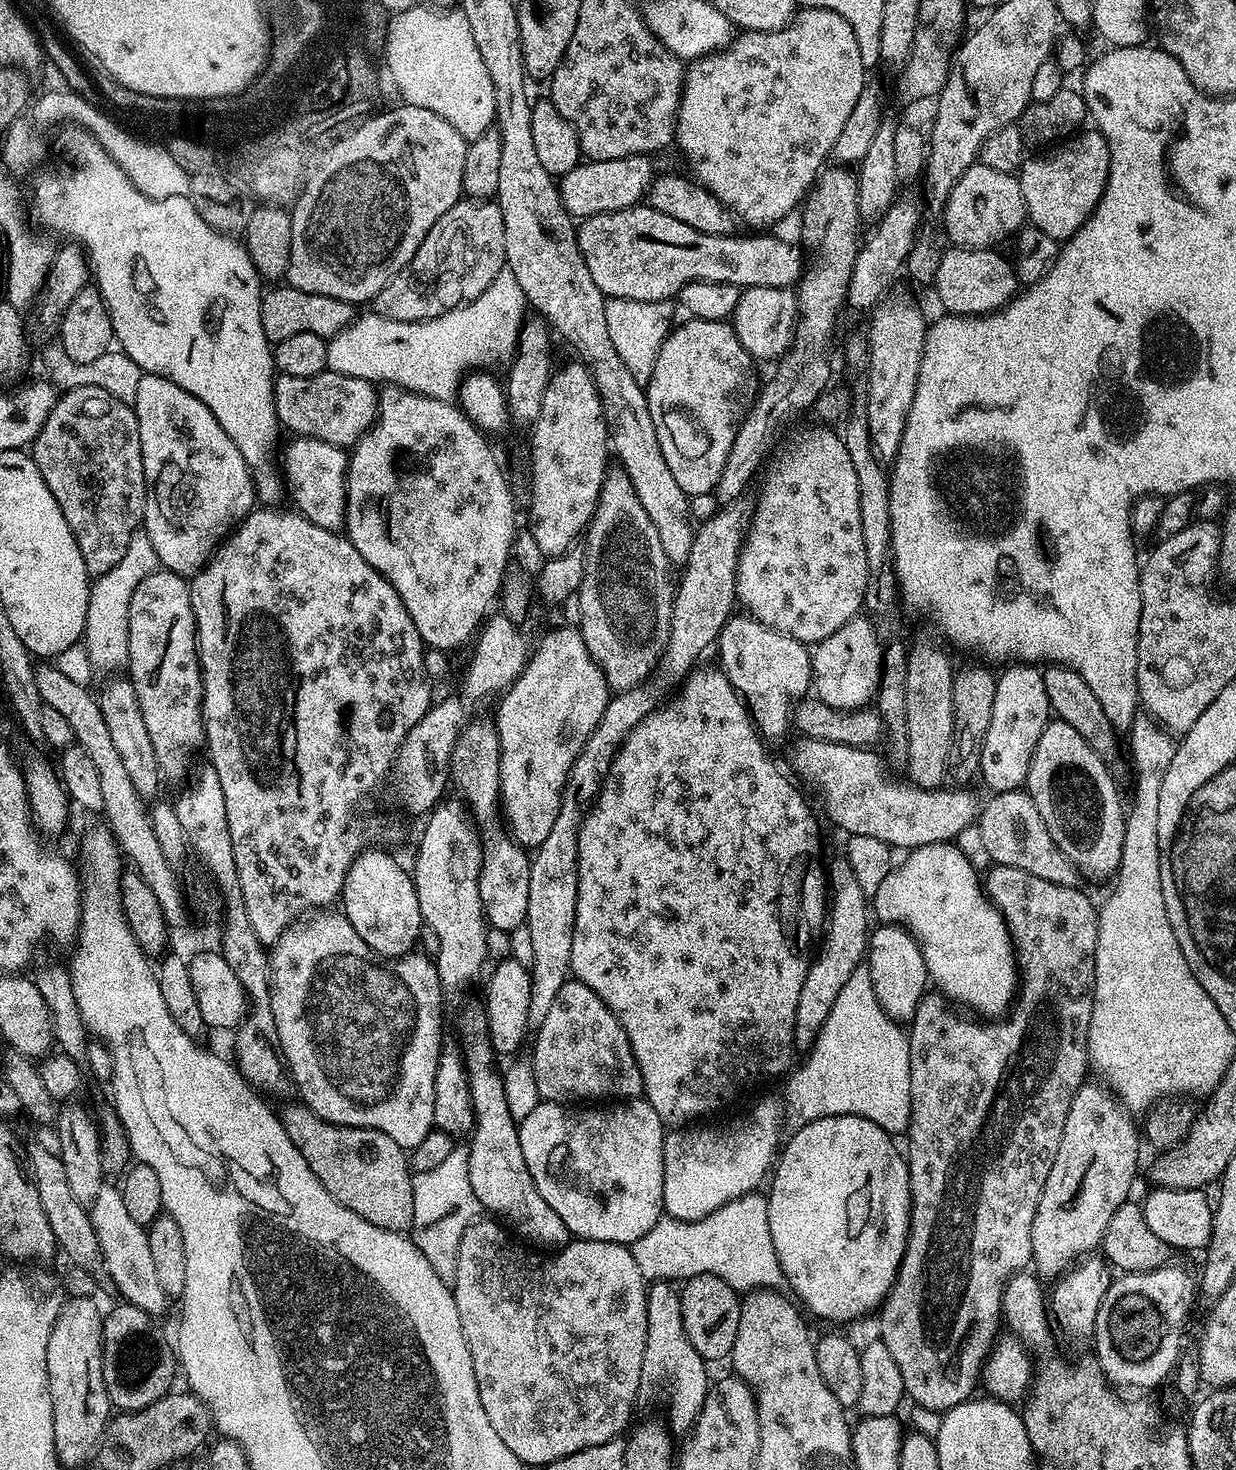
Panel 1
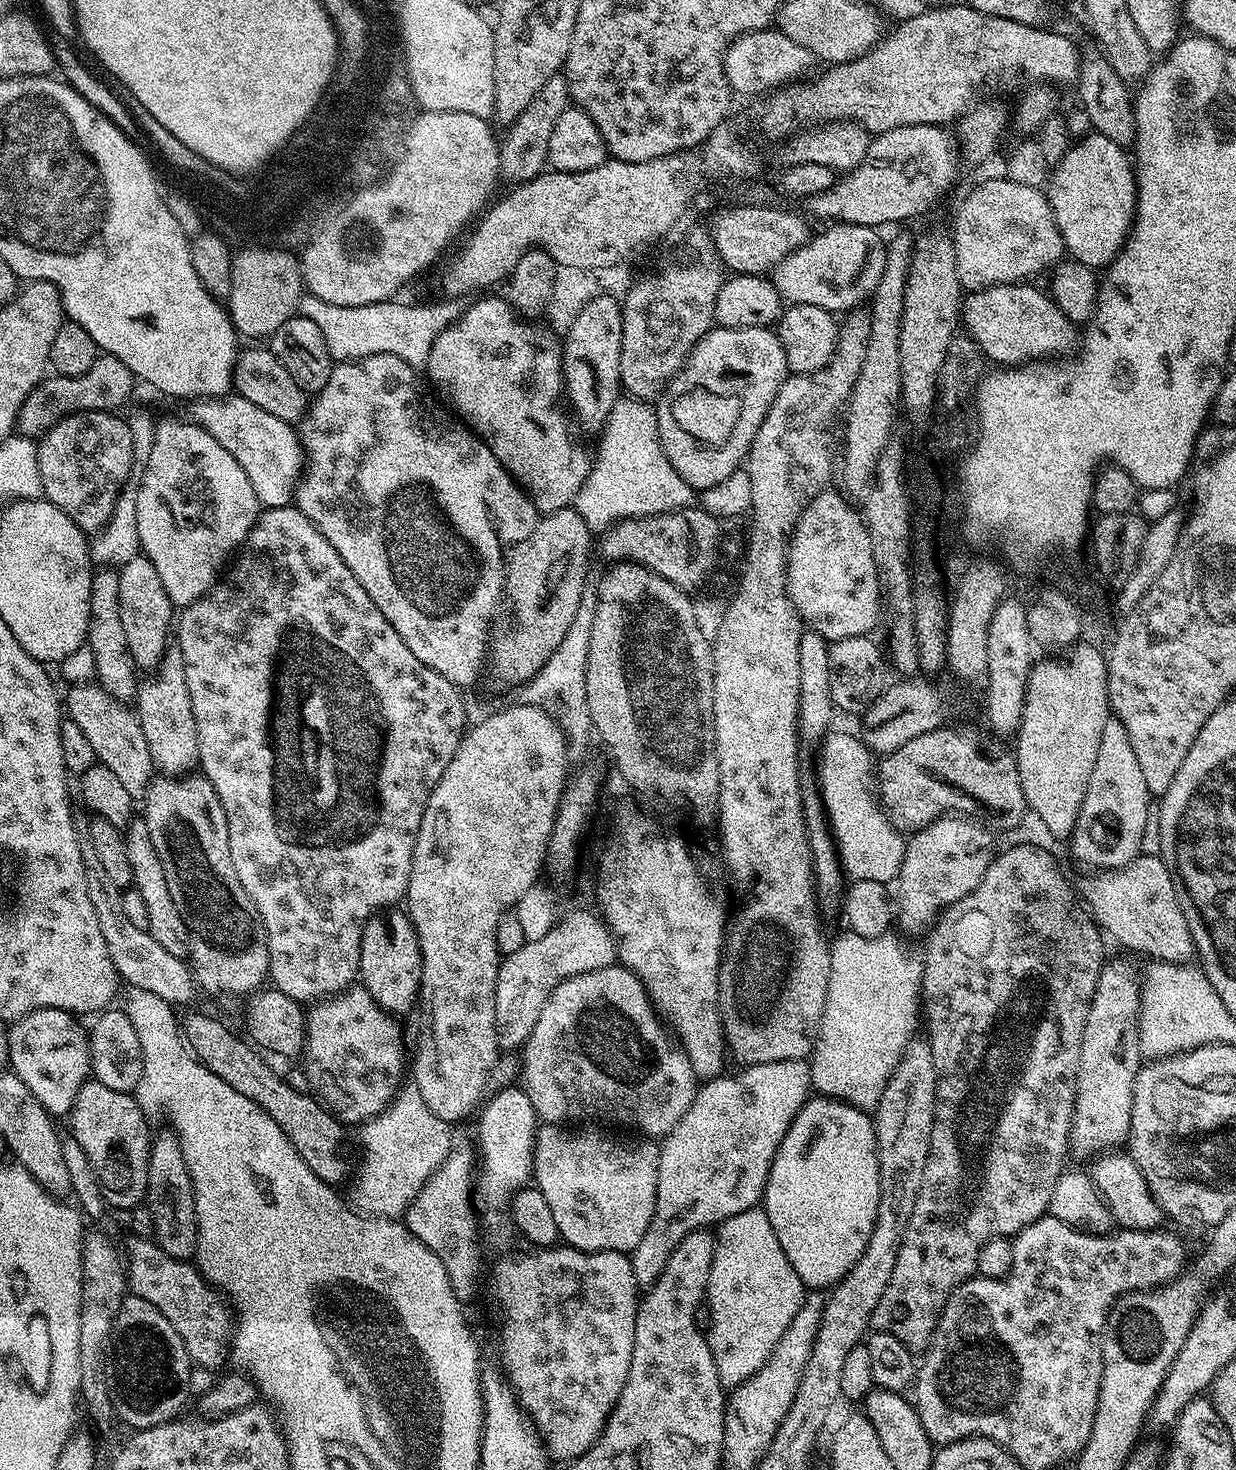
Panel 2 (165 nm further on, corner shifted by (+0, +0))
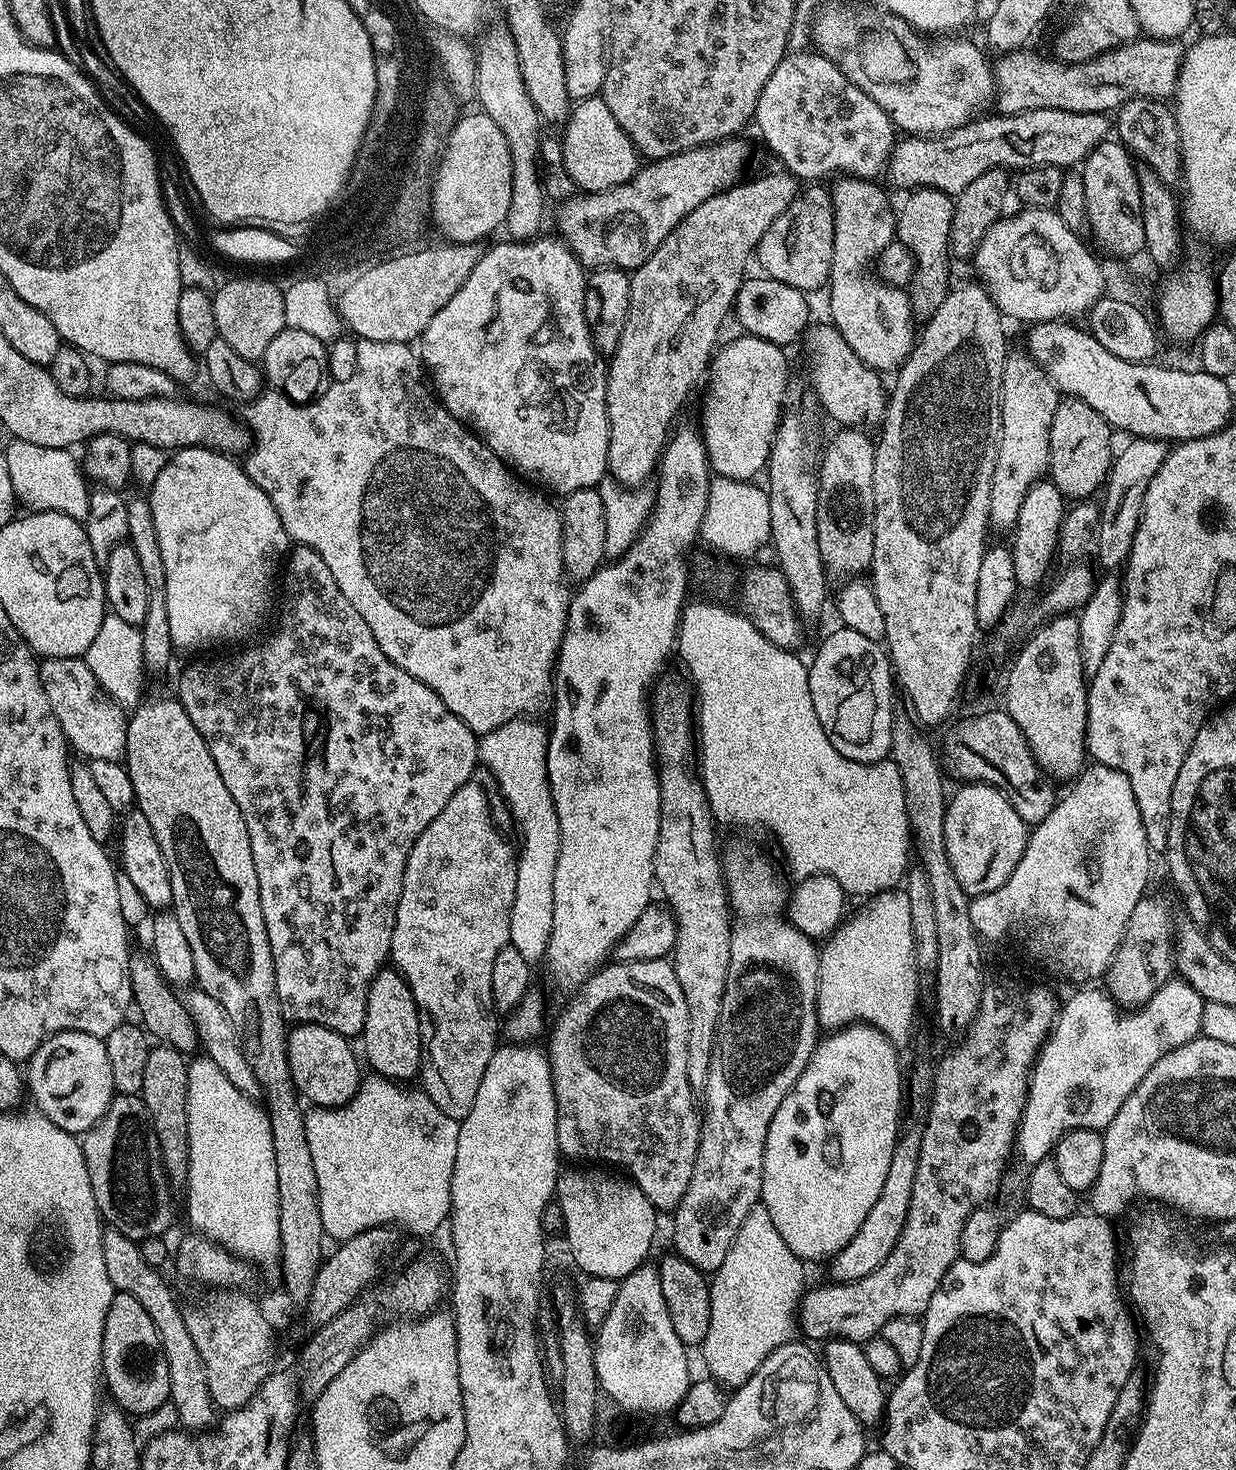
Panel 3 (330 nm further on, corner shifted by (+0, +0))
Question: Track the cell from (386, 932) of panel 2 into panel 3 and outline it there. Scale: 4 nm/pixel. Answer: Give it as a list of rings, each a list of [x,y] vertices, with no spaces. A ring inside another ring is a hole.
[[[385,966],[381,968],[378,975],[372,979],[370,985],[370,994],[366,1002],[366,1022],[362,1033],[362,1041],[364,1040],[364,1052],[362,1048],[362,1056],[372,1067],[371,1071],[375,1075],[382,1076],[388,1080],[395,1082],[408,1082],[421,1075],[422,1065],[426,1060],[426,1040],[420,1037],[420,1019],[422,1013],[420,1008],[414,1002],[414,994],[408,981],[404,979],[404,975],[397,972],[395,967]]]

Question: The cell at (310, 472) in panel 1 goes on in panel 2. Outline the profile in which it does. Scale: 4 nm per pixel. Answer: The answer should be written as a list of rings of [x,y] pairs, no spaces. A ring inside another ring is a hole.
[[[238,394],[200,398],[191,405],[190,419],[200,425],[222,445],[222,450],[234,454],[234,462],[242,466],[261,509],[287,508],[293,503],[294,489],[304,474],[306,457],[300,445],[300,433],[282,418],[274,418],[254,402],[246,402]]]

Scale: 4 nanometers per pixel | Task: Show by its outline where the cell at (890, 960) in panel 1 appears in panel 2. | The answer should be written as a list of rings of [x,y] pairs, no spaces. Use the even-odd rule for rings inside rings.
[[[959,814],[942,816],[911,833],[904,845],[898,877],[898,924],[900,922],[908,932],[923,933],[943,909],[966,898],[966,894],[970,894],[970,890],[982,882],[986,870],[992,865],[994,851],[991,834],[979,819]]]

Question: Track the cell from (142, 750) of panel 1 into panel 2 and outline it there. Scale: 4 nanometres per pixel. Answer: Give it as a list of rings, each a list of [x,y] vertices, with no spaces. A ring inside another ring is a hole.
[[[112,566],[101,567],[92,573],[90,622],[88,623],[86,646],[94,654],[94,662],[96,663],[95,683],[104,688],[106,694],[110,694],[115,700],[128,702],[136,695],[138,669],[132,660],[130,650],[126,646],[126,634],[122,630],[122,618],[118,611],[119,577],[119,571]]]

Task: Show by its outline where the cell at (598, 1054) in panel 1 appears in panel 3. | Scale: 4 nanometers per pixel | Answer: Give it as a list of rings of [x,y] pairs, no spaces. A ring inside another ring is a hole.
[[[667,959],[612,962],[596,972],[587,983],[581,985],[575,996],[576,1000],[570,1001],[565,1006],[564,1013],[556,1020],[556,1025],[553,1028],[551,1025],[552,1037],[549,1038],[548,1044],[546,1043],[548,1061],[552,1071],[556,1113],[558,1114],[558,1146],[561,1157],[568,1159],[569,1156],[570,1159],[576,1160],[572,1162],[595,1162],[600,1166],[611,1166],[627,1174],[632,1183],[639,1186],[642,1194],[650,1198],[650,1202],[657,1210],[661,1213],[668,1211],[671,1213],[680,1207],[682,1198],[686,1194],[686,1186],[690,1186],[690,1178],[696,1165],[696,1155],[700,1149],[700,1129],[702,1127],[698,1100],[697,1097],[696,1100],[692,1097],[695,1096],[694,1090],[686,1074],[686,1046],[690,1039],[690,1010],[686,1006],[686,994],[682,994],[682,986],[678,982],[678,974],[672,969]]]

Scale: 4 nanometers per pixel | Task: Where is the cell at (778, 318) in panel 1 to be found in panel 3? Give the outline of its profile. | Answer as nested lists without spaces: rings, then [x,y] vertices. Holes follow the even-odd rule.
[[[824,322],[814,328],[806,336],[808,364],[812,367],[812,384],[825,410],[840,426],[863,429],[868,426],[864,424],[879,425],[886,411],[886,388],[884,392],[881,373],[864,365],[850,342],[831,322]]]

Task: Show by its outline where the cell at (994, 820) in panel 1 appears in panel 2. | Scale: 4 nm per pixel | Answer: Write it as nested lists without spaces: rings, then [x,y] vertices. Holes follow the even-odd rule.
[[[1141,854],[1125,868],[1100,870],[1093,876],[1096,877],[1092,880],[1092,888],[1086,889],[1084,896],[1082,892],[1082,900],[1092,919],[1109,937],[1112,935],[1124,948],[1137,948],[1152,956],[1150,958],[1155,961],[1166,964],[1187,964],[1196,956],[1194,938],[1190,934],[1190,926],[1186,926],[1186,914],[1182,914],[1182,906],[1172,881],[1172,869],[1166,867],[1160,856]]]

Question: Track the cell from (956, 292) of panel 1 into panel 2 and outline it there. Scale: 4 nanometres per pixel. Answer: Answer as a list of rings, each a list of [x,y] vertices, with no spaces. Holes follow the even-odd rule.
[[[1021,282],[1018,284],[991,284],[989,288],[980,288],[976,292],[968,292],[967,295],[963,297],[962,300],[962,324],[963,327],[968,327],[967,335],[976,343],[976,347],[980,349],[981,353],[989,361],[992,360],[993,365],[996,366],[1019,366],[1022,364],[1026,364],[1029,362],[1039,361],[1041,358],[1056,358],[1061,354],[1067,353],[1064,352],[1068,347],[1075,345],[1078,340],[1078,328],[1077,325],[1073,324],[1072,321],[1066,318],[1066,314],[1062,314],[1062,310],[1059,306],[1052,301],[1051,295],[1047,291],[1039,292],[1038,289],[1035,288],[1035,283],[1032,282]]]

